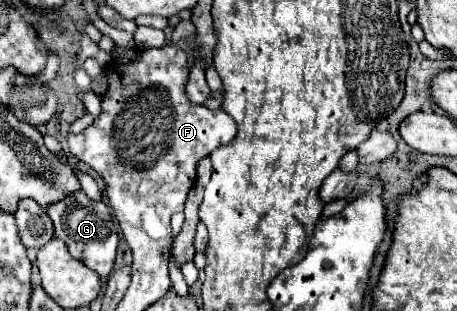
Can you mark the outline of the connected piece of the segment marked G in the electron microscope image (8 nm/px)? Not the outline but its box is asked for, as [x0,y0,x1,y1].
[49,192,117,282]

